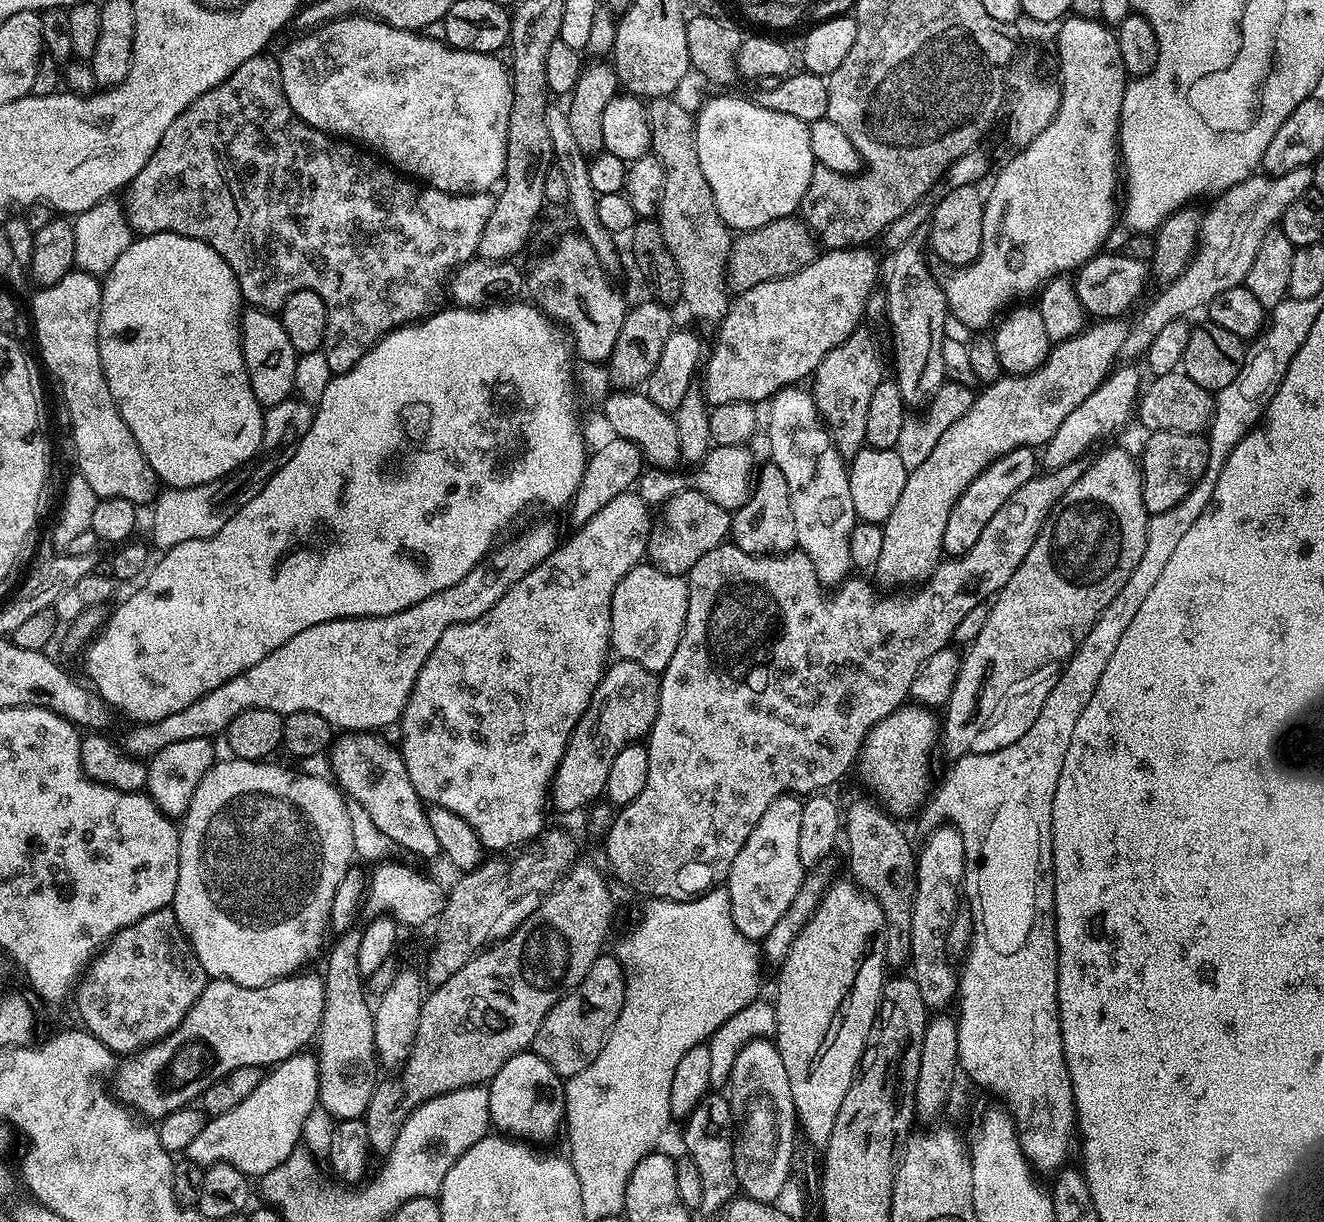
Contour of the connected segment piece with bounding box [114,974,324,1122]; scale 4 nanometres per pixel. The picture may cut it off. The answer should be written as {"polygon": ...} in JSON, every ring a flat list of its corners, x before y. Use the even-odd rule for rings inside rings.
{"polygon":[[293,974,282,980,273,980,260,988,243,988,241,984,223,978,209,979,200,997,192,1003,191,1010,184,1015,173,1032,131,1053,125,1059,128,1061,120,1069,115,1069,115,1099,129,1109,137,1113,140,1111,144,1116,153,1116,154,1121,160,1122,171,1112,199,1101,212,1081,221,1080,236,1068,251,1064,275,1066,281,1060,297,1055,296,1044,313,1043,324,1010,323,979,319,975,304,975]]}

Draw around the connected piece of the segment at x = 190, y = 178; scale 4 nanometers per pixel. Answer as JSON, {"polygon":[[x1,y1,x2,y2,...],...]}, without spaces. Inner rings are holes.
{"polygon":[[252,55,249,60,242,62,242,66,234,69,221,84,214,86,208,92,202,93,190,107,182,110,182,114,178,114,178,118,174,118,174,122,170,122,170,126,166,126,166,134,162,134,160,145,154,150,154,154,148,159,146,166,142,166,142,170,138,170,138,174,128,184,126,191,123,193,123,196,125,195,124,200,122,199,124,219,127,220,128,227,132,229,133,233,140,236,153,236,159,232,173,232,179,236,189,236,195,240,201,240,204,244,211,246,227,262,230,270,236,275,243,303,253,309,275,313,283,306,284,299,291,292,295,292,297,288,314,290,320,295,322,302,328,308,328,325,326,326,324,343,326,345,326,355,330,362,330,370,333,374,349,372,389,332,397,328,403,328,413,322,426,320,445,307,446,281,460,265,468,263,469,260,476,256,478,238,482,238,482,226,486,226,486,218,490,218,494,200,491,195,488,197,489,193,487,191,457,194,421,186,419,183,405,178,399,171,393,170,387,163,384,163,385,165,379,164,374,157,367,156,366,153,359,152,356,148,351,148,351,146,356,147,351,143,341,142,339,139,333,138,329,133,310,127,307,122,296,115,295,110,292,108,289,112,286,112,286,108,284,108,285,102,280,100,280,96,276,96,278,92,284,92,282,78,280,77,280,62,275,55,268,55],[252,104,264,104,264,108,276,110,276,112,272,112,274,116,272,116,270,124,282,126,282,128,274,128,274,130,286,130,286,138,276,138,276,142,272,142,274,138,262,138,262,136,268,136,270,132,264,132,266,130,264,122,254,124,248,118,250,114,248,114,246,108,252,106],[208,196,210,198,212,196,222,196,222,200,224,198,228,200,226,208,228,208,228,212,230,212,230,208,234,208,232,216,238,222,236,228,228,226,226,232,220,232,220,228,216,228,216,232,210,232,206,228,206,224,208,224,208,218,206,218,206,200,208,200]]}

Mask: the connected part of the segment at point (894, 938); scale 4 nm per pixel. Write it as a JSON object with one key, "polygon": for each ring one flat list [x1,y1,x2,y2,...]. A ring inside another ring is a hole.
{"polygon":[[856,801,846,808,846,823,842,832,848,835,848,868,851,879,857,888,863,890,882,910,884,915,884,963,889,969,900,970,900,968,911,961,910,954,910,918,914,906,914,894,916,892,916,857,917,853,912,852,912,844,908,836,899,828,897,821,889,816,879,805,868,802]]}

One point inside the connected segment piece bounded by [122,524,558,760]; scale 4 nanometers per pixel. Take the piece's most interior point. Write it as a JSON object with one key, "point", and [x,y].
{"point":[329,668]}

